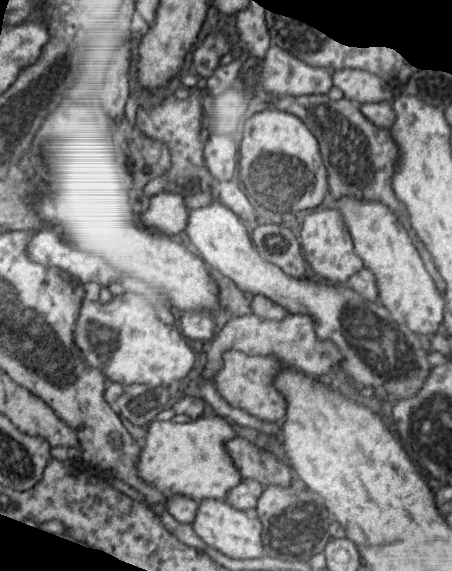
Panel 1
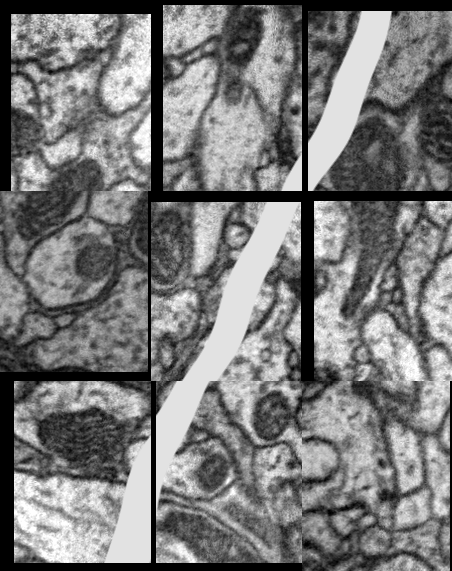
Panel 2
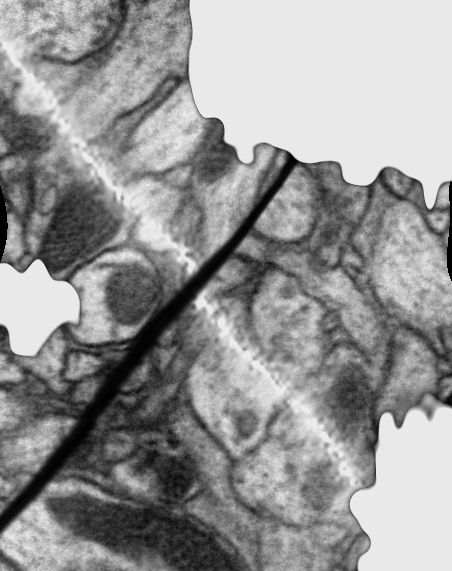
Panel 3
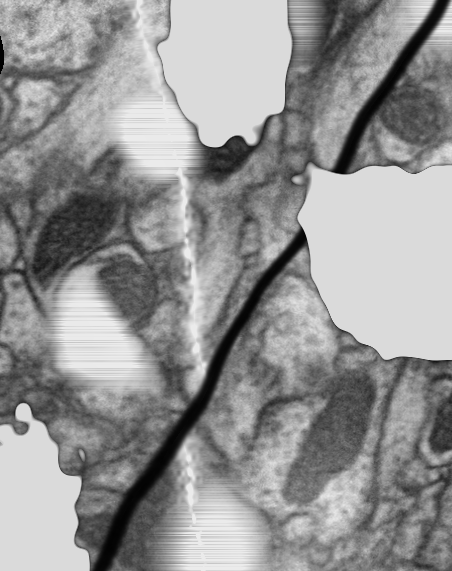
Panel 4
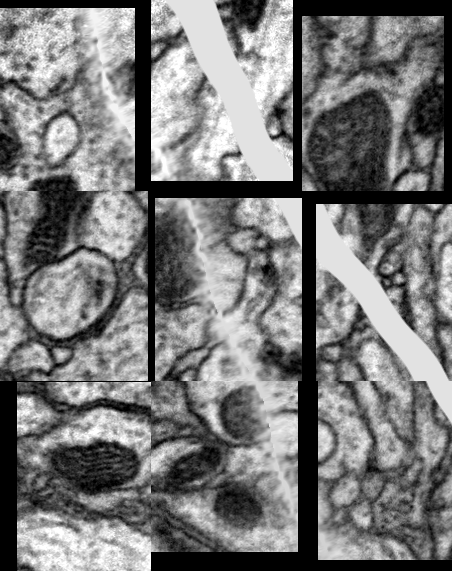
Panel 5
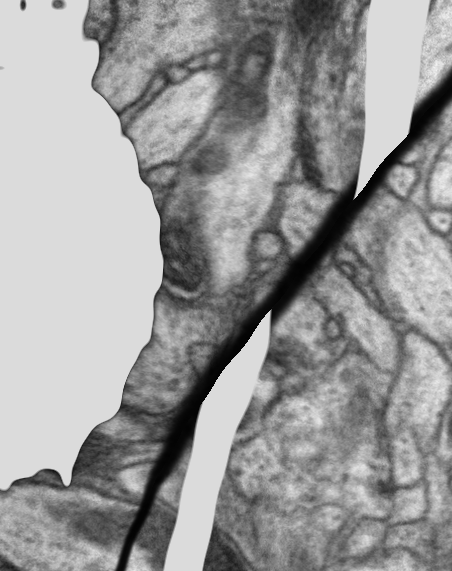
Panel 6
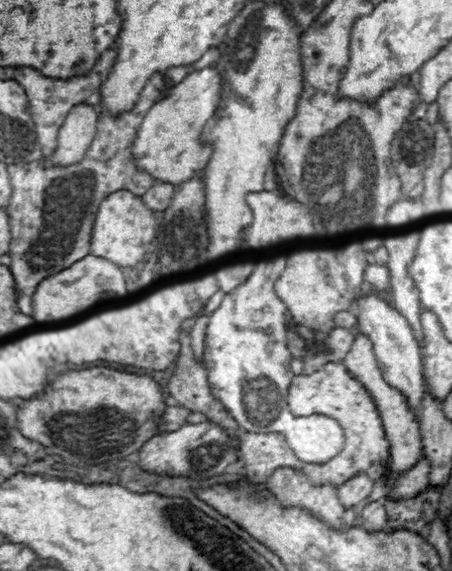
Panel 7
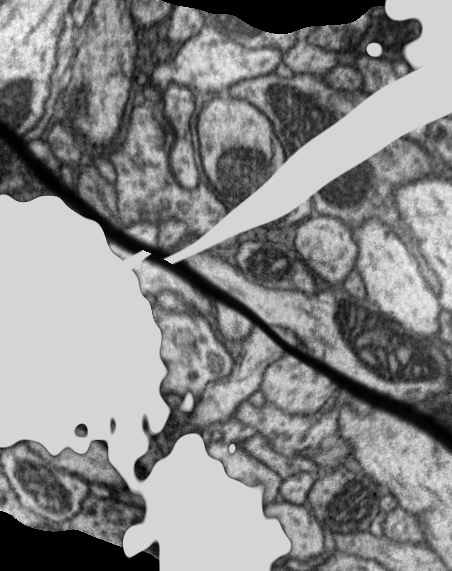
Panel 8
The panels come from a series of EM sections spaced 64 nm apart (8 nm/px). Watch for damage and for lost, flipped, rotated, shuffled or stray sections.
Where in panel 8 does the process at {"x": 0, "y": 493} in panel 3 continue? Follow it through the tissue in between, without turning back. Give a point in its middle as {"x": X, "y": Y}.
{"x": 82, "y": 0}

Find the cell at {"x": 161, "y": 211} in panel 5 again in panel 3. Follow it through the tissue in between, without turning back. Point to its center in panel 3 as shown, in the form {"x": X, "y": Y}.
{"x": 182, "y": 176}

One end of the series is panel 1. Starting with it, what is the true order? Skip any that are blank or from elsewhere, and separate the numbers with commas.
1, 4, 8, 3, 6, 2, 7, 5

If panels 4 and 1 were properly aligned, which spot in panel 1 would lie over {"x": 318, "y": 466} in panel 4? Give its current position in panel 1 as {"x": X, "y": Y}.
{"x": 9, "y": 314}

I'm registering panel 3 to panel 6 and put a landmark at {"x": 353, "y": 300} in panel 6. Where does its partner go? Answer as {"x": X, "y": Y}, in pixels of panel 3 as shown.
{"x": 351, "y": 298}

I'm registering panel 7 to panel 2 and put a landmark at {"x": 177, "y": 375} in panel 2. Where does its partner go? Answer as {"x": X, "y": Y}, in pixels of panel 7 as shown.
{"x": 196, "y": 346}

